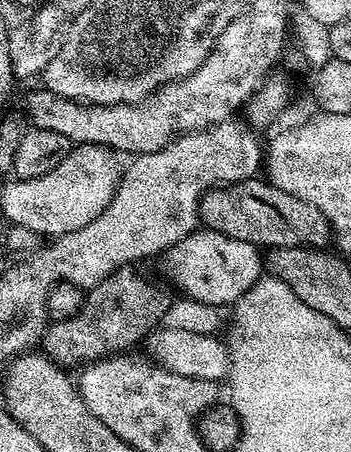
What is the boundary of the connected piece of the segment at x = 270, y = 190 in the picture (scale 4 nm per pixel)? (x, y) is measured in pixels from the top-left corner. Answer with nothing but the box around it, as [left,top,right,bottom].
[198,179,330,247]

